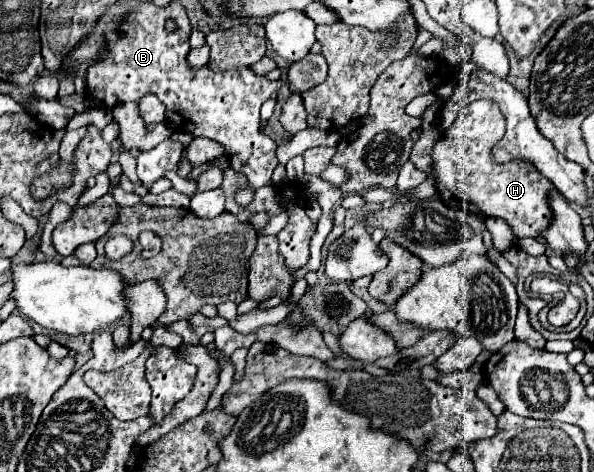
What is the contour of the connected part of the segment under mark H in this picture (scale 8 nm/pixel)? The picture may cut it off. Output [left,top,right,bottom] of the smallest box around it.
[434,100,552,238]

